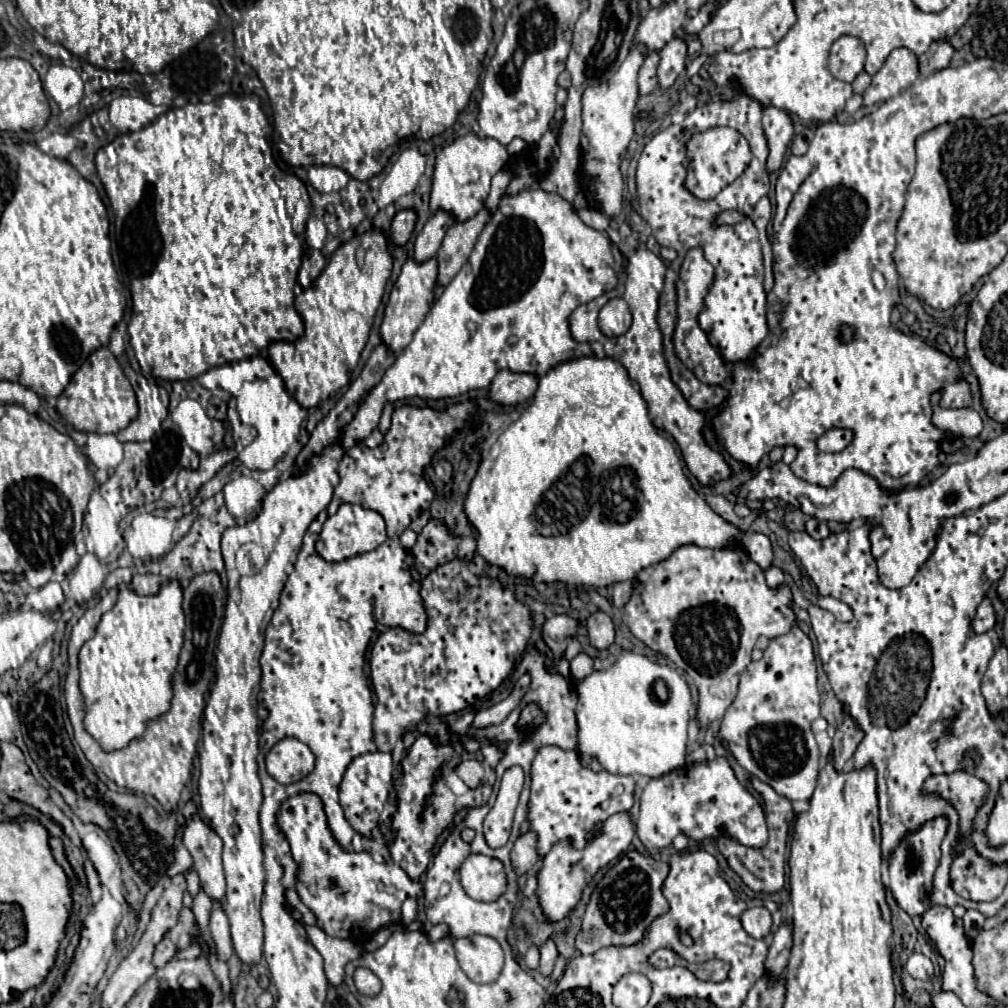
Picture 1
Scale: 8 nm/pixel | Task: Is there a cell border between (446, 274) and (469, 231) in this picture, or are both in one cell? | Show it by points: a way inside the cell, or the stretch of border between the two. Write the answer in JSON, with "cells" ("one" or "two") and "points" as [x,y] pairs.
{"cells":"one","points":[[459,254]]}

